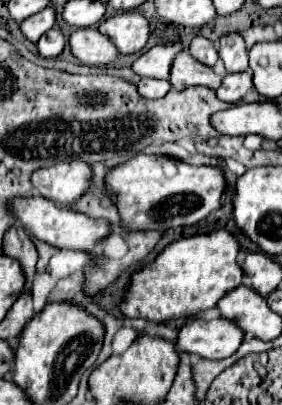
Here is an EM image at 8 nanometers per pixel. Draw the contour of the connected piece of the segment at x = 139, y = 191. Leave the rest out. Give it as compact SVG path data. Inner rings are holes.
M142 153L112 169L106 181L116 193L122 223L136 231L160 229L160 225L168 229L194 225L208 217L208 213L220 209L228 185L220 165L190 165L166 155Z

